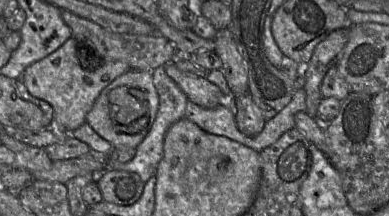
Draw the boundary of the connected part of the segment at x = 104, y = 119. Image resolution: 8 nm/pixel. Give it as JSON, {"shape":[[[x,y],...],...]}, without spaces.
{"shape":[[[130,69],[106,86],[86,116],[88,123],[113,147],[137,148],[149,133],[155,121],[159,96],[153,83],[153,71]]]}

